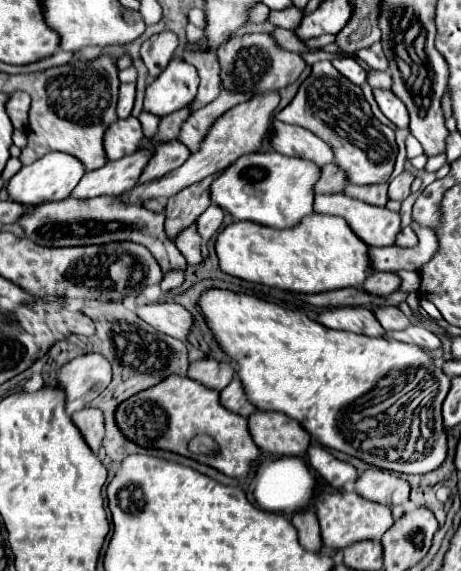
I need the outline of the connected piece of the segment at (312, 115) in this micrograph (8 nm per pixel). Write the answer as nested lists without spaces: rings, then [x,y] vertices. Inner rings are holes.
[[[329,61],[315,63],[311,75],[301,83],[299,91],[291,99],[291,103],[281,109],[275,119],[283,123],[301,125],[315,135],[319,135],[325,143],[329,143],[335,151],[335,163],[347,171],[349,183],[371,185],[371,183],[387,183],[391,179],[397,143],[395,131],[387,125],[381,125],[373,113],[369,103],[363,97],[359,85],[351,83],[347,77],[339,75]]]

